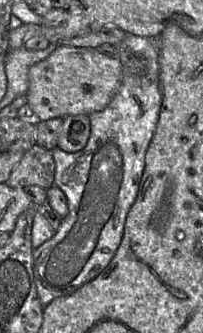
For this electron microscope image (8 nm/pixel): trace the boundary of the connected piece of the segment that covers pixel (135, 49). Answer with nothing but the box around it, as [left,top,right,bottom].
[32,34,162,307]

